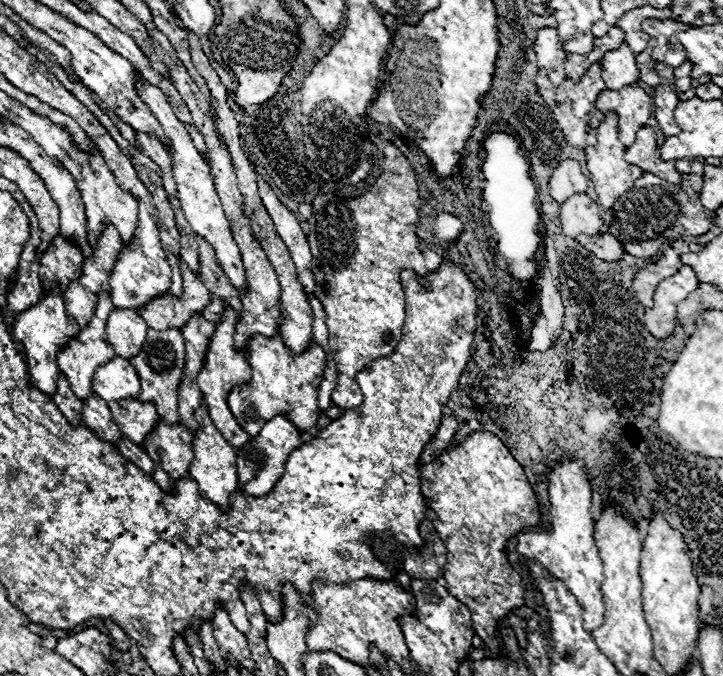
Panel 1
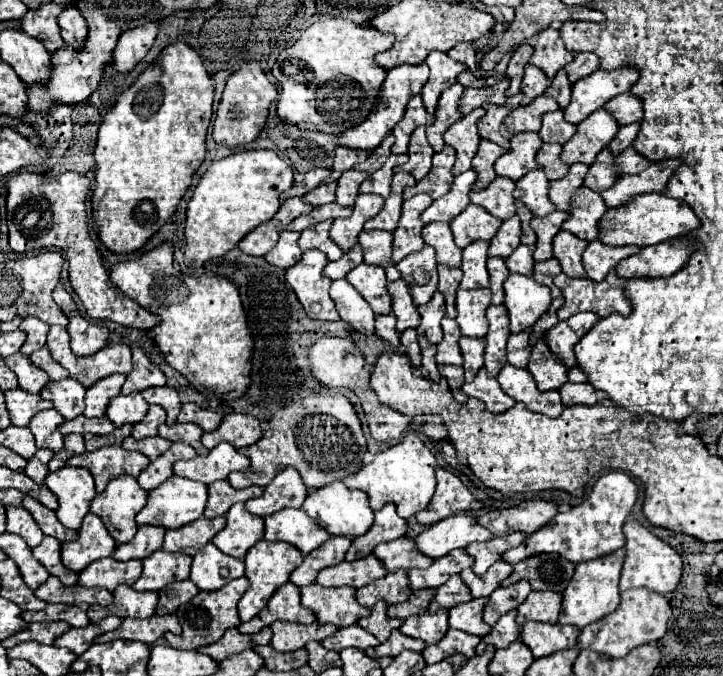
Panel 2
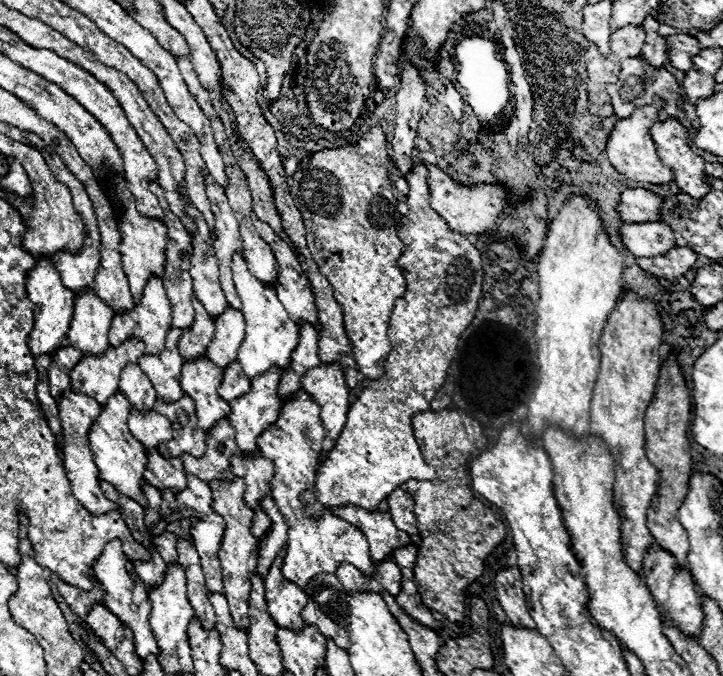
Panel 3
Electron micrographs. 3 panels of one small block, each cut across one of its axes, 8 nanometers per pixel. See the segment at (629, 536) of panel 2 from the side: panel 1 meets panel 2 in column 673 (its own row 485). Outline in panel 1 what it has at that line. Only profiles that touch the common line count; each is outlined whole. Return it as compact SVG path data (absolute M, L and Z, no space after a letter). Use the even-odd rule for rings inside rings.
M570 458L554 462L548 472L548 502L550 528L544 532L518 534L518 552L524 558L538 560L552 576L566 584L582 606L586 630L594 630L604 620L604 602L600 594L602 560L598 558L598 550L594 546L594 520L590 516L592 488L582 460Z

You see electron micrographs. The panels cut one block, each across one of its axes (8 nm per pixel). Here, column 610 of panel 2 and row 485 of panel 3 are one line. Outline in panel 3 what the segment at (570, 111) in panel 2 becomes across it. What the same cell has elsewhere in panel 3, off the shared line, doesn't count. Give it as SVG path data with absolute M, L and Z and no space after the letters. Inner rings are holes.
M64 390L62 398L58 400L58 414L60 414L60 424L64 432L64 442L62 442L62 466L66 470L66 476L70 480L70 488L74 498L92 514L104 514L110 510L120 510L114 502L104 498L100 484L98 484L98 468L94 464L90 444L88 444L88 430L96 416L100 414L100 404L94 398L88 398L86 394L74 394L72 390Z

